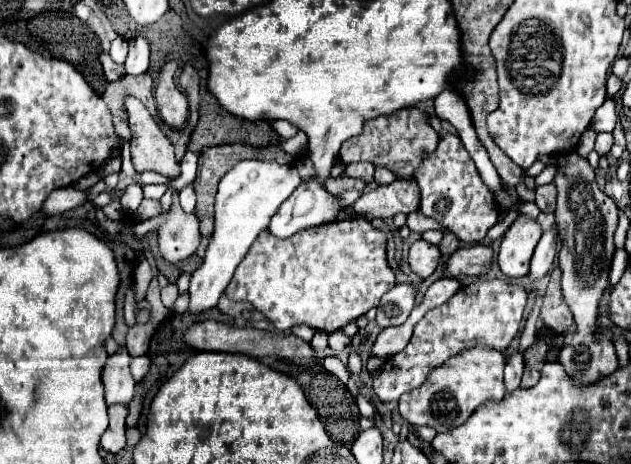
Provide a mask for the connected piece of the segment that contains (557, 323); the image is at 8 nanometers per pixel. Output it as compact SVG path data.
M557 265L553 269L551 277L549 277L549 287L547 287L547 293L543 297L541 319L555 333L565 333L573 325L573 315L571 315L571 311L567 309L567 305L565 305L565 301L561 297L559 281L561 281L561 269Z

